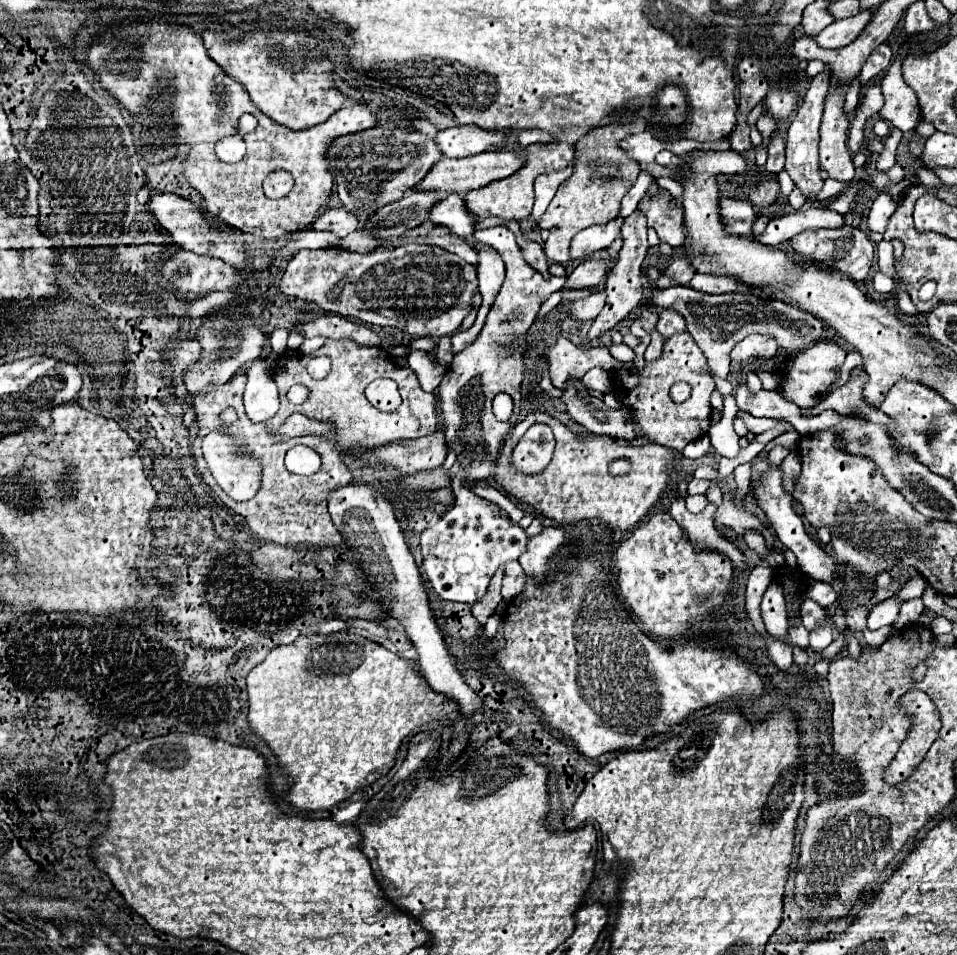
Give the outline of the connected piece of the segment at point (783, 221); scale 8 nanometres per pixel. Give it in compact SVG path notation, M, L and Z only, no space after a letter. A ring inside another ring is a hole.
M806 206L802 210L784 214L780 218L772 218L764 230L760 240L762 244L768 246L778 246L792 236L804 232L804 230L816 230L816 228L836 228L844 224L844 216L838 212L832 212L828 208L816 208L816 206Z

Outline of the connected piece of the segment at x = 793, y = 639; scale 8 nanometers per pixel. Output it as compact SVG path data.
M802 624L790 626L788 640L790 640L790 644L796 644L796 646L806 649L809 646L809 632L802 626Z

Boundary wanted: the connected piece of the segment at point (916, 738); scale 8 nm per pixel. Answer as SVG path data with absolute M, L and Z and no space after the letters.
M910 690L910 692L906 692L906 694L900 698L898 706L910 716L912 726L910 726L906 738L902 740L902 744L900 744L900 748L898 748L898 752L896 752L896 756L894 756L894 760L884 768L884 780L886 780L886 784L892 784L892 786L898 784L900 780L906 780L906 778L910 776L910 772L912 772L914 766L918 766L918 762L924 758L924 754L926 754L928 748L932 746L932 742L936 740L938 730L940 730L940 718L938 718L936 706L932 704L932 700L930 700L924 692L920 692L920 690Z

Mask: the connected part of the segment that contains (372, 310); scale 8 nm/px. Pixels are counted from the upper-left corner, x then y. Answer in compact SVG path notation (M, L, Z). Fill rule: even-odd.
M424 222L416 228L408 228L400 238L398 246L388 248L380 246L372 252L360 254L354 250L344 250L344 248L318 248L318 250L300 250L286 266L282 280L280 280L280 290L288 296L296 296L300 300L308 300L318 304L324 312L334 312L342 314L366 324L374 326L392 326L402 332L408 332L410 336L416 338L440 338L440 336L450 336L458 330L460 322L464 316L470 314L472 310L472 296L478 290L478 272L476 266L464 262L460 256L440 248L440 246L430 246L430 244L420 244L418 238L426 238L434 230L432 222ZM342 274L348 274L348 284L344 284L344 290L336 302L328 300L328 290L334 288L334 284L340 280Z

